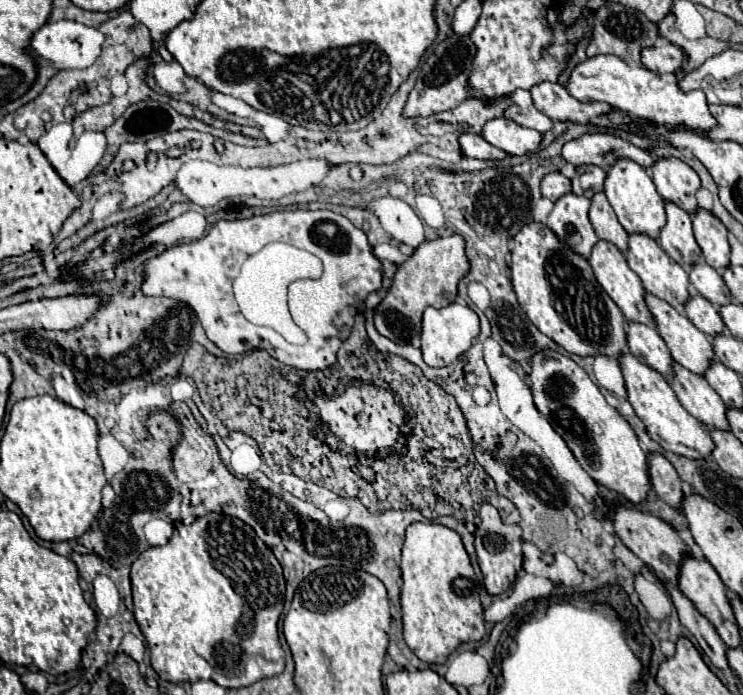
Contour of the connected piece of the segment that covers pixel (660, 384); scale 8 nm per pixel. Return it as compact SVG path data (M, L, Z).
M626 352L620 358L620 368L622 368L624 380L626 380L628 400L630 400L632 408L634 408L636 416L646 424L648 436L654 442L658 442L664 450L674 452L678 456L686 456L690 460L706 460L706 458L712 456L714 442L712 442L710 434L706 432L704 424L698 422L690 412L684 410L678 396L674 394L674 390L670 388L670 384L666 382L666 378L662 374L648 368L646 364L642 364L630 352Z

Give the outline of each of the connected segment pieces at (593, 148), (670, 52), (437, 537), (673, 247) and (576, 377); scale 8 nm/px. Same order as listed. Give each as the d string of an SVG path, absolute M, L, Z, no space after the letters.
M600 132L586 134L578 140L566 142L562 156L566 162L570 162L574 166L594 164L594 166L600 166L606 170L610 168L610 164L614 164L614 160L620 160L620 158L634 160L642 168L650 168L656 164L656 160L642 148L636 148L634 144L630 144L618 136L600 134Z
M668 40L642 50L642 64L650 68L652 72L678 72L682 68L684 52L676 44L670 44Z
M410 524L400 568L404 578L400 592L404 640L422 662L444 664L462 642L484 638L486 626L478 598L478 578L462 538L454 530L440 524Z
M666 202L666 214L668 222L660 234L660 246L670 260L680 264L684 270L690 270L694 264L702 262L702 250L696 244L690 214L672 202Z
M540 352L532 356L528 378L536 408L566 440L580 466L598 484L614 490L628 502L644 502L652 492L646 454L640 448L632 426L606 402L590 376L572 358L558 356L558 360L552 360Z

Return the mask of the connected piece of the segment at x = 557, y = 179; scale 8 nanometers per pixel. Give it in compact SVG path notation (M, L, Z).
M552 172L552 174L546 174L544 180L542 180L542 196L548 198L548 200L558 200L560 196L572 192L570 188L570 180L566 176L562 176L560 172Z

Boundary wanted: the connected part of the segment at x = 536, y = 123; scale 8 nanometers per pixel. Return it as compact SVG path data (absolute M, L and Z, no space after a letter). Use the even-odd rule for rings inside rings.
M510 106L504 114L504 118L510 118L514 120L516 124L520 126L526 126L526 128L534 128L538 132L548 132L552 130L552 120L548 116L544 116L542 112L538 112L534 106L530 108L520 108L520 106Z

